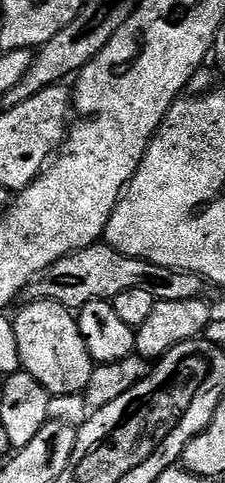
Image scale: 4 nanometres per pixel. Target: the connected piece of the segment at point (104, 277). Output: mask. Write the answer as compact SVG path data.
M98 243L59 259L25 288L24 296L35 301L54 301L70 311L80 311L92 301L109 301L119 291L147 291L156 301L200 298L202 278L195 273L159 267L138 257L128 257L110 245Z

